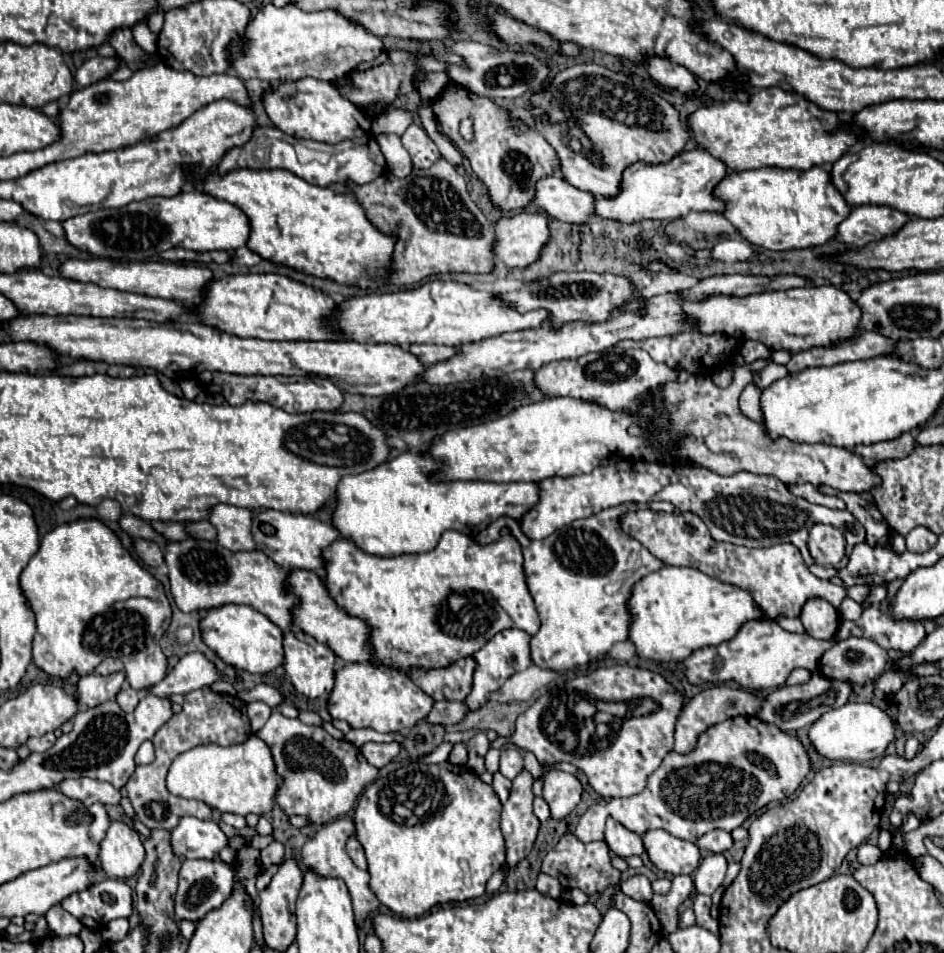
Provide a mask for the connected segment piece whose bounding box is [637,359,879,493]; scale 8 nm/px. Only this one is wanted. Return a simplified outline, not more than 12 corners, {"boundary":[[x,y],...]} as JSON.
{"boundary":[[771,359],[667,383],[657,407],[673,449],[719,475],[751,471],[783,483],[863,493],[879,477],[835,445],[771,439],[739,409]]}

